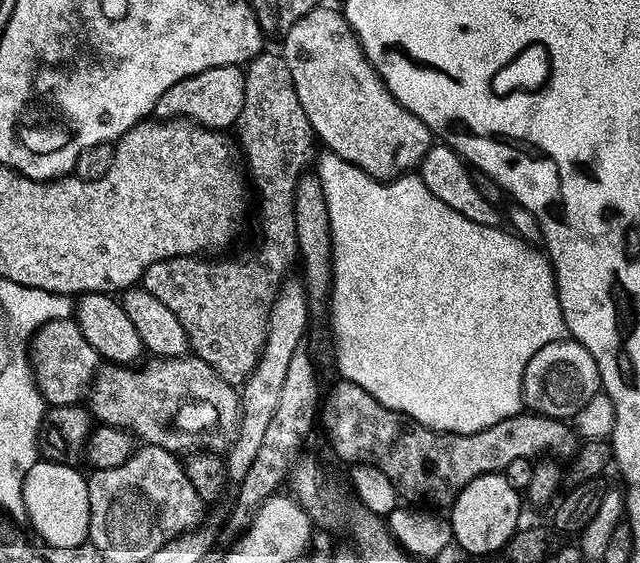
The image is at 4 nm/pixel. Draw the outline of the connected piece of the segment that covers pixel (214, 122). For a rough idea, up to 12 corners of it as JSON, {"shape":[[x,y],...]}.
{"shape":[[229,63],[184,77],[158,98],[158,119],[233,128],[246,72]]}

